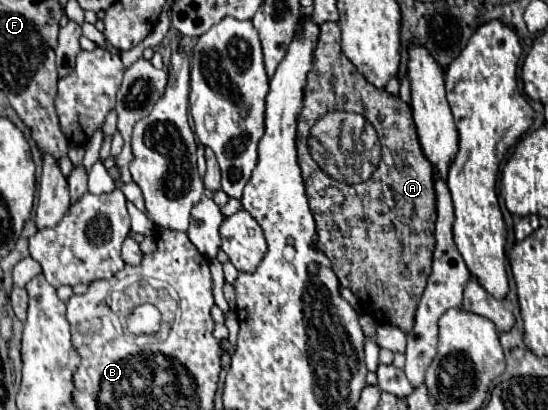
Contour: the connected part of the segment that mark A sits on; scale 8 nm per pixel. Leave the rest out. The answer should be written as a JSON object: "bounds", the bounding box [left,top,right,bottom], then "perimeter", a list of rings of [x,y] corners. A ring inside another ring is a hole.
{"bounds":[297,23,437,333],"perimeter":[[[337,23],[321,25],[313,69],[307,75],[305,105],[297,125],[297,157],[309,209],[317,223],[317,249],[329,257],[339,283],[359,297],[365,313],[377,323],[389,323],[409,333],[413,329],[417,301],[431,273],[435,249],[437,207],[433,169],[421,151],[411,107],[365,81],[341,51],[341,29]],[[335,109],[365,113],[365,119],[379,133],[383,147],[381,163],[367,183],[337,183],[309,155],[307,137],[311,127],[319,117]]]}

